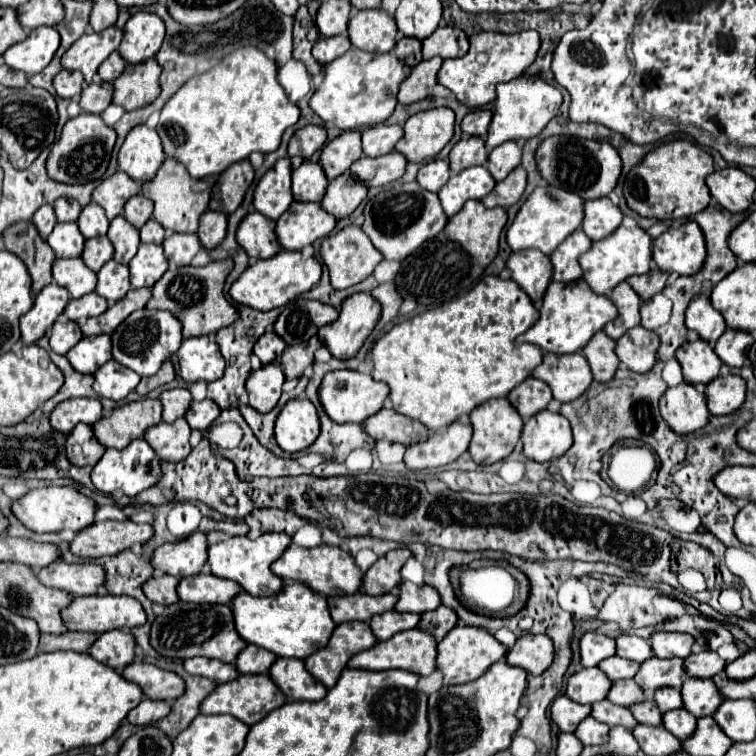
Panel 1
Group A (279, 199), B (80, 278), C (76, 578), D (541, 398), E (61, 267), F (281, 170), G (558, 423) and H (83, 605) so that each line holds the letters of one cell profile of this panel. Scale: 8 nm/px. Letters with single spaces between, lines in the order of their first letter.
A F
B E
C
D
G
H

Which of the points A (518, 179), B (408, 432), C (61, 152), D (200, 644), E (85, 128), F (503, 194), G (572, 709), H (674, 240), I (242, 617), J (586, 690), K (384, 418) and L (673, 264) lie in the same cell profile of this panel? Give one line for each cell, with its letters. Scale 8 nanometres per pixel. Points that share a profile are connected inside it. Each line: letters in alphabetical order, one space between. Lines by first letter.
A F
B K
C E
D
G
H L
I
J

